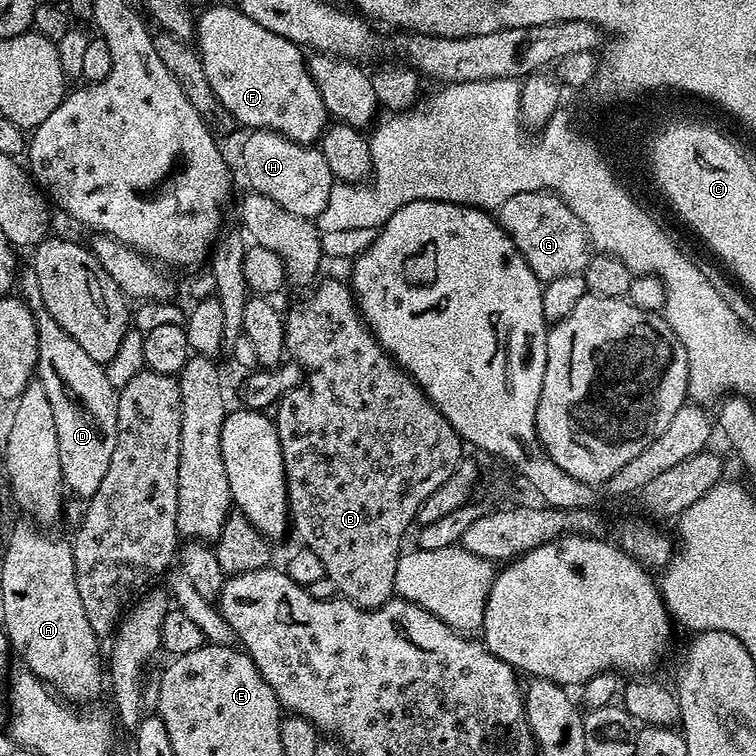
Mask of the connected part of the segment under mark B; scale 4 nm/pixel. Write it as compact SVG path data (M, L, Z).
M322 280L311 289L313 292L305 300L298 301L289 312L286 312L284 321L284 343L287 351L291 359L299 363L306 373L303 383L284 396L274 412L278 442L282 446L284 477L288 491L288 514L291 527L294 532L296 528L297 534L300 535L299 543L314 550L314 554L318 554L325 577L334 582L339 595L359 608L381 608L387 600L393 599L396 590L396 571L402 555L400 543L403 542L408 527L412 523L414 525L417 523L422 502L426 502L426 498L430 498L430 494L434 494L434 490L438 490L438 486L442 486L442 482L446 482L446 478L450 478L450 474L454 474L461 460L465 459L466 445L454 430L454 426L438 410L438 406L434 406L434 402L430 402L428 395L416 385L414 377L405 372L376 340L372 329L364 323L360 305L357 304L351 287L345 281L343 284L340 280Z

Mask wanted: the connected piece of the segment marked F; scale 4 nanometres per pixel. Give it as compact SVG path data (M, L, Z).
M224 4L199 13L194 40L210 82L210 90L214 90L237 125L249 124L247 127L252 130L277 132L294 142L309 146L315 145L324 135L330 117L326 102L322 100L322 94L308 72L308 61L300 45L286 38L278 38L278 34L270 34L270 30L258 26L258 22L246 18L239 7L227 8Z

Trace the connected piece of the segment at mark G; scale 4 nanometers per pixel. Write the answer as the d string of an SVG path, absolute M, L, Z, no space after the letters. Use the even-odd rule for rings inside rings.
M555 191L527 192L516 194L498 209L500 225L508 231L510 238L526 258L526 262L542 282L554 278L566 278L566 274L581 274L590 259L590 241L578 214L565 202L563 196L557 196Z

